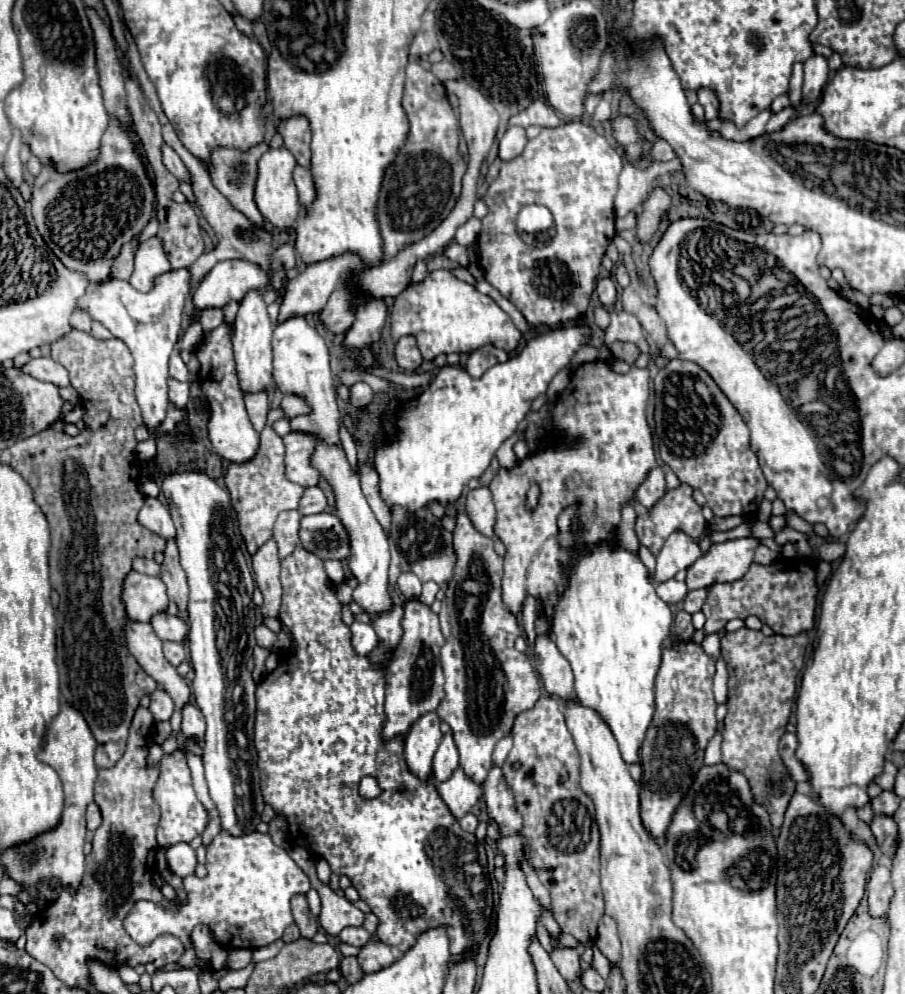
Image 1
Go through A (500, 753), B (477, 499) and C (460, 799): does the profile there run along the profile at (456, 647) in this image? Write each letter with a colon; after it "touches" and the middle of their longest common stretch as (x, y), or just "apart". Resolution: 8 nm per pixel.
A: touches (495, 745)
B: touches (475, 526)
C: touches (468, 776)

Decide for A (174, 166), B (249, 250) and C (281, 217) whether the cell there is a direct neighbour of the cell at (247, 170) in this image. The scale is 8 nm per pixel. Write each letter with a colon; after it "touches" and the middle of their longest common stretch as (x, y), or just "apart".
A: apart
B: touches (231, 202)
C: touches (254, 186)

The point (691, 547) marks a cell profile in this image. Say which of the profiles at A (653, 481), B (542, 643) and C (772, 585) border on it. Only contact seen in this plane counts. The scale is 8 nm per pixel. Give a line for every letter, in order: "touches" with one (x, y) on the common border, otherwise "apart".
A: apart
B: apart
C: apart

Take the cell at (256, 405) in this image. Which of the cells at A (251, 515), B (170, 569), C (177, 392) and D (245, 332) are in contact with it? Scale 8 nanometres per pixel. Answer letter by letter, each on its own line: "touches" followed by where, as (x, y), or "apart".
A: touches (266, 420)
B: apart
C: apart
D: touches (256, 391)

